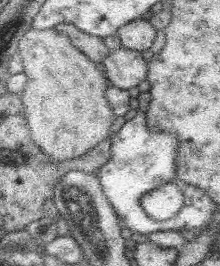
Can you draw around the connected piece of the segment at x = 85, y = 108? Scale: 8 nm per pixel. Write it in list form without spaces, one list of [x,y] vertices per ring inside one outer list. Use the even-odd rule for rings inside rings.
[[[55,28],[29,29],[20,39],[17,53],[21,56],[28,79],[22,89],[21,99],[30,135],[35,145],[51,158],[53,163],[63,163],[81,157],[97,144],[111,138],[110,129],[117,117],[106,98],[106,89],[110,86],[110,81],[100,65],[91,61],[66,35],[59,33]]]

